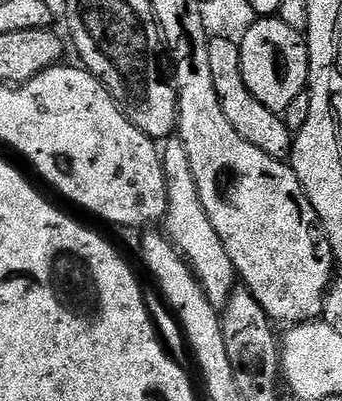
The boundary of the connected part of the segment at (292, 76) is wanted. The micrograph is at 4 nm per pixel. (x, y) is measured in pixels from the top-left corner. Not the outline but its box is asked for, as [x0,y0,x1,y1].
[239,17,309,113]

